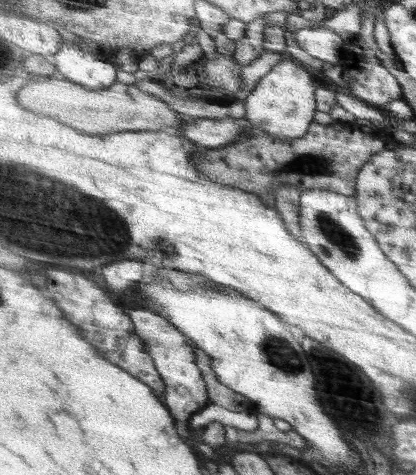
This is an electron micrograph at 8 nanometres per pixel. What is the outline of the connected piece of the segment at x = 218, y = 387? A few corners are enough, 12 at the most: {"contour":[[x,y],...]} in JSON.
{"contour":[[198,347],[195,352],[213,403],[232,411],[250,412],[249,397],[219,378],[215,359]]}

